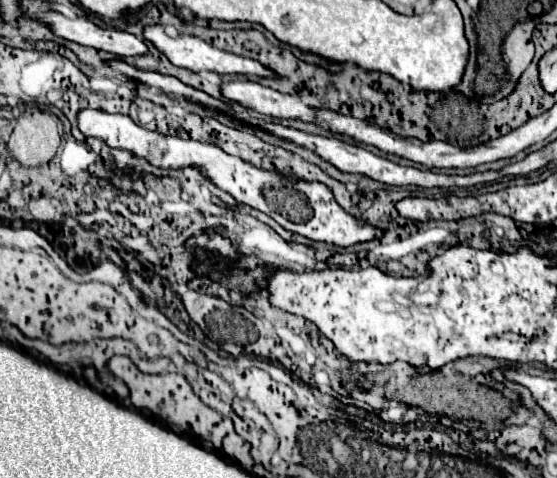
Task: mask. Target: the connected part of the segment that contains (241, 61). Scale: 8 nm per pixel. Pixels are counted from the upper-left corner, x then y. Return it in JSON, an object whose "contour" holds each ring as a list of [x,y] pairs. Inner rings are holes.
{"contour":[[[147,26],[145,28],[145,38],[149,42],[153,42],[175,66],[179,68],[187,68],[191,72],[203,72],[203,70],[211,70],[217,74],[245,74],[245,76],[257,76],[257,78],[277,78],[273,76],[273,72],[269,72],[269,68],[265,68],[261,62],[253,60],[253,58],[245,58],[245,56],[237,56],[225,50],[219,50],[207,42],[203,42],[197,36],[179,36],[179,38],[169,38],[163,32],[163,26]]]}

